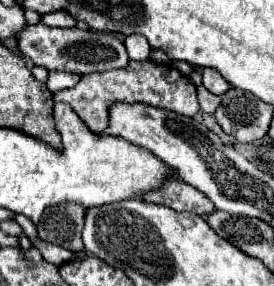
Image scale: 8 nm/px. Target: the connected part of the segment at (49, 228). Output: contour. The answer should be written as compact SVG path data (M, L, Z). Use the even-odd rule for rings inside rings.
M62 203L44 211L38 225L38 237L46 243L64 247L68 251L82 251L82 225L84 207L76 203Z

